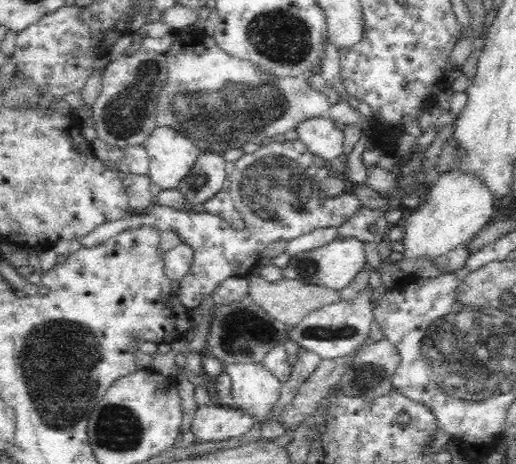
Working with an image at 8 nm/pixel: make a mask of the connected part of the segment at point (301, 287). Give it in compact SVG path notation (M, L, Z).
M249 273L246 277L250 295L254 301L264 307L270 315L281 320L286 326L293 325L301 316L321 306L342 300L340 287L326 286L324 284L308 284L296 279L282 278L278 282L266 282L259 274Z

